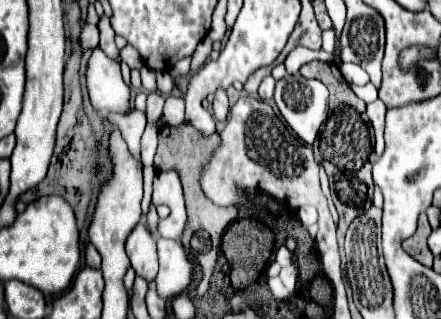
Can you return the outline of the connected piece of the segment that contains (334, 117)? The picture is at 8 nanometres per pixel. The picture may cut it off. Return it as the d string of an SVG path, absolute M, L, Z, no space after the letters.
M311 62L311 64L301 68L301 74L307 79L317 78L317 80L321 80L331 92L331 96L329 96L329 120L325 122L325 128L319 134L319 150L325 158L325 162L321 162L321 166L325 168L329 182L333 186L333 192L335 192L333 202L335 202L337 212L339 212L337 239L341 267L345 271L347 260L344 252L344 239L347 228L357 216L361 216L371 206L373 190L375 190L375 184L371 178L373 162L367 162L367 158L373 150L373 144L369 138L369 128L367 128L367 118L365 118L365 102L355 96L355 92L343 80L339 68L333 62Z

